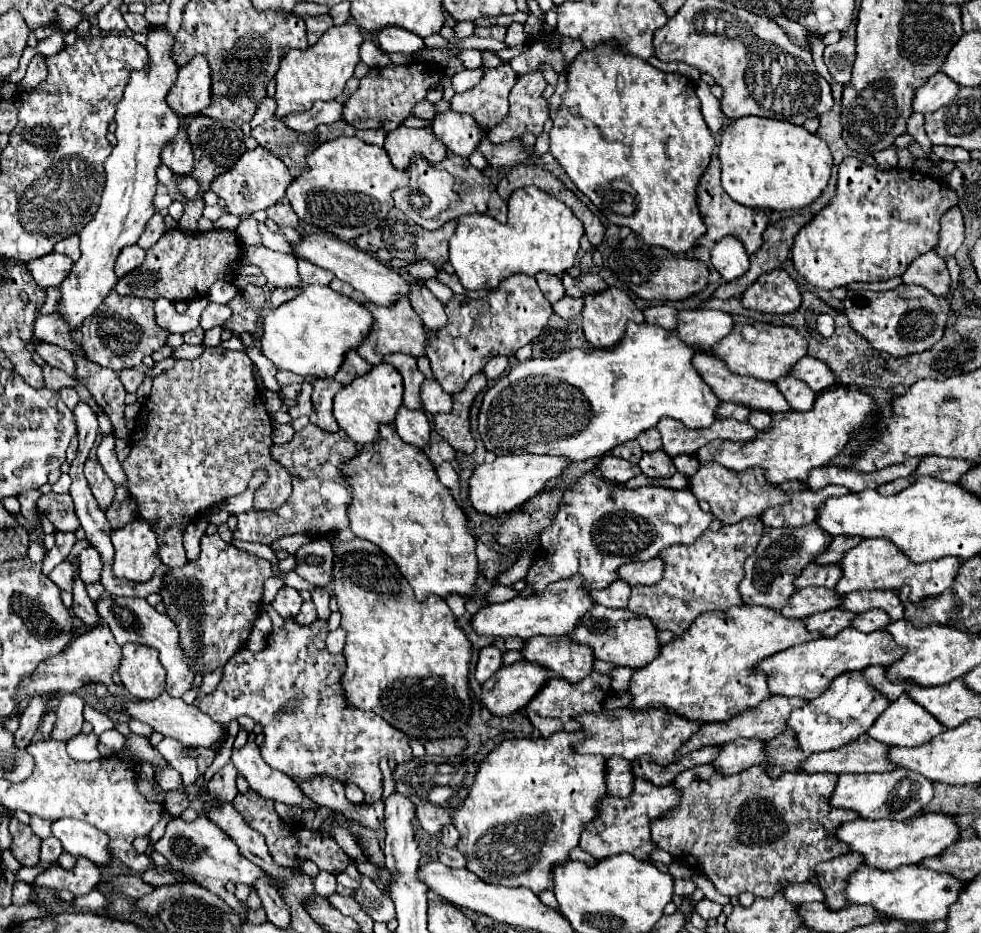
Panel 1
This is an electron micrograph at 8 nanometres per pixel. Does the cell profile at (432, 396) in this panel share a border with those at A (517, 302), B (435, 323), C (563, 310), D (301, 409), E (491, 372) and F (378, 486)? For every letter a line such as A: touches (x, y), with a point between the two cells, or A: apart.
A: touches (442, 387)
B: apart
C: apart
D: apart
E: apart
F: apart

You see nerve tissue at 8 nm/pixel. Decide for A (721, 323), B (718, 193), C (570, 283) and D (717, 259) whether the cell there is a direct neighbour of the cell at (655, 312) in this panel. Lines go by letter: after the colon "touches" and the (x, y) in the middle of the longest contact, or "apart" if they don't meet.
A: touches (677, 319)
B: apart
C: apart
D: apart

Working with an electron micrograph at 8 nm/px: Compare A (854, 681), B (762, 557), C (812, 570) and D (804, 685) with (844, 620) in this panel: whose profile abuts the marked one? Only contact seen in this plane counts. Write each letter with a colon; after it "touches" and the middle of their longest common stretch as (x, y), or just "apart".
A: apart
B: apart
C: apart
D: touches (837, 633)

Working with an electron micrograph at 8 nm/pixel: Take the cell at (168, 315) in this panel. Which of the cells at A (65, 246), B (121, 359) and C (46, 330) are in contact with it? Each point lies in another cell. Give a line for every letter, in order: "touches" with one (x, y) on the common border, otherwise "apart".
A: apart
B: touches (156, 320)
C: apart

